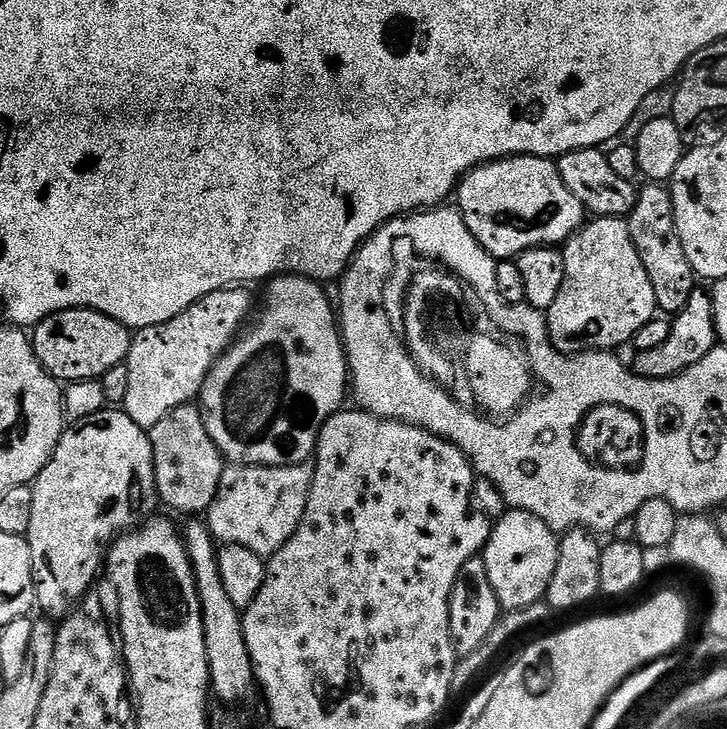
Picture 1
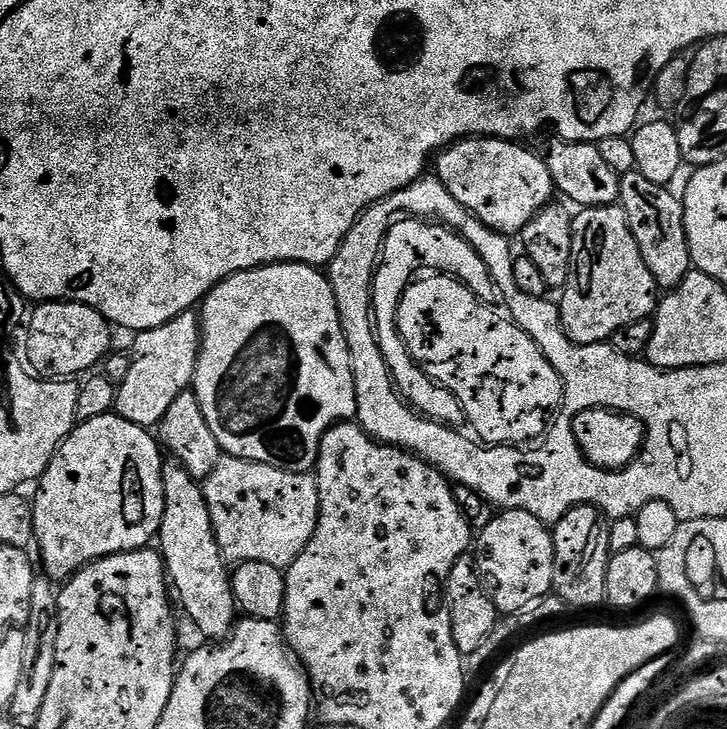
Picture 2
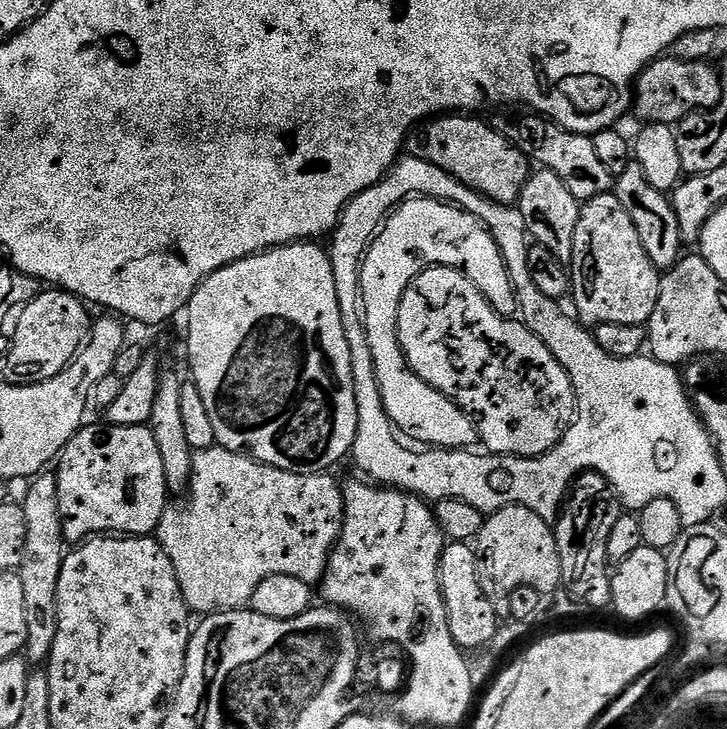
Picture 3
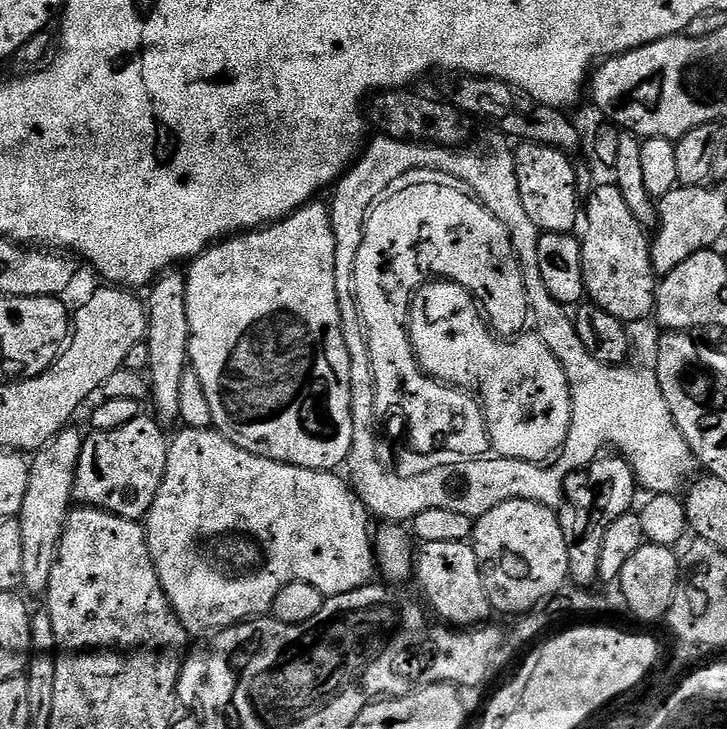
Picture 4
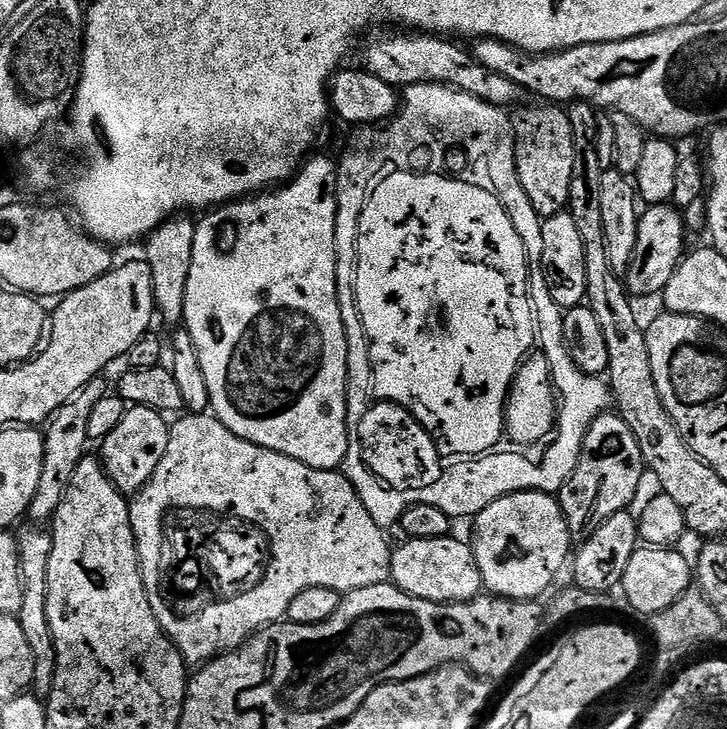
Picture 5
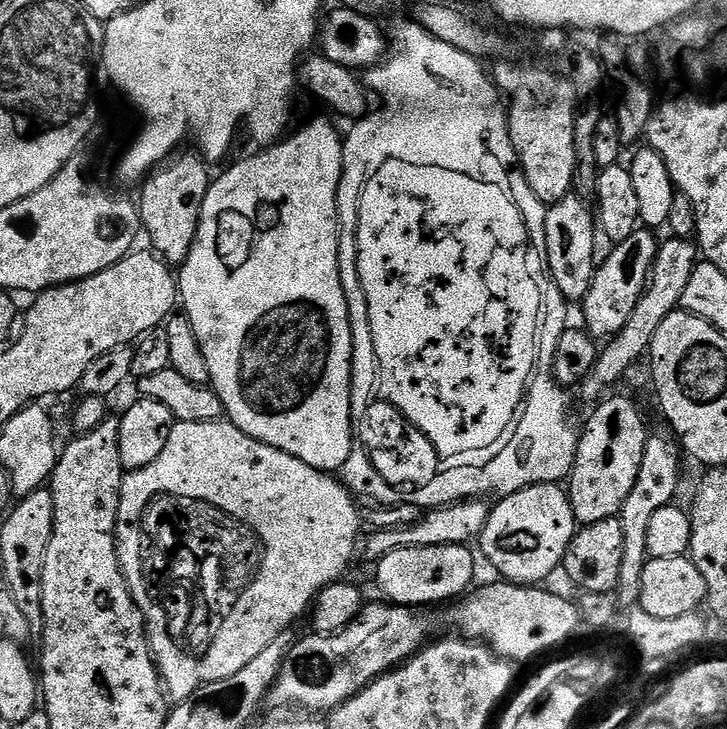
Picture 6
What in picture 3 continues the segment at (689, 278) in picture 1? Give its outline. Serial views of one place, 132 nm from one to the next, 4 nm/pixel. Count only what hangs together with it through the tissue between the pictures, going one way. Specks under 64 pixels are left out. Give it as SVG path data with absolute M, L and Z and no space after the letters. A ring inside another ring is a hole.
M629 162L626 170L622 170L622 174L615 177L614 194L618 202L622 202L626 214L630 214L630 222L634 222L634 230L638 230L638 238L642 238L642 250L646 250L646 258L654 262L657 270L667 270L677 264L684 244L678 230L678 214L674 214L671 199L665 193L654 190L650 182L646 182L642 166Z

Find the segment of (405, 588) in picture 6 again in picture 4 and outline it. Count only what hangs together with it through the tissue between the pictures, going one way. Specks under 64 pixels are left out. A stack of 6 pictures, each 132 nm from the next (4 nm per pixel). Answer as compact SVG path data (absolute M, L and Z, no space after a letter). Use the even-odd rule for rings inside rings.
M426 542L420 544L414 556L414 580L420 583L424 596L428 599L427 607L441 616L445 625L457 630L467 630L485 623L488 615L493 615L494 609L484 579L478 566L478 558L474 554L471 543L468 542Z

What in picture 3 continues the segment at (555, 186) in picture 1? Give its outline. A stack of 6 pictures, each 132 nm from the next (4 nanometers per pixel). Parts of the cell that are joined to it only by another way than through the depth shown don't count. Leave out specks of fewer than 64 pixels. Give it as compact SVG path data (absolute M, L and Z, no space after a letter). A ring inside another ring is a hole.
M445 114L421 123L408 133L407 155L438 166L445 174L458 178L458 182L462 182L467 188L486 197L487 200L493 200L499 204L515 205L519 201L520 191L524 189L524 184L530 175L529 157L525 156L522 149L508 141L508 137L503 132L497 130L493 125L492 129L490 125L483 124L482 121L476 119L480 118L472 114Z

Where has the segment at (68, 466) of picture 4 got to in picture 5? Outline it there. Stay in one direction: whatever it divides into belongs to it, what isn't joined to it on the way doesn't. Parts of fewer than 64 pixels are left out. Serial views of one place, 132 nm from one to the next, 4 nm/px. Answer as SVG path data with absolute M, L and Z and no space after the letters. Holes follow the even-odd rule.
M104 378L92 380L78 394L74 394L67 400L55 416L47 421L44 433L44 457L42 458L42 479L38 481L38 490L34 490L34 502L27 511L29 517L33 516L33 521L48 522L52 515L58 510L82 458L89 451L90 441L86 426L90 423L90 414L102 398L109 395L110 388Z

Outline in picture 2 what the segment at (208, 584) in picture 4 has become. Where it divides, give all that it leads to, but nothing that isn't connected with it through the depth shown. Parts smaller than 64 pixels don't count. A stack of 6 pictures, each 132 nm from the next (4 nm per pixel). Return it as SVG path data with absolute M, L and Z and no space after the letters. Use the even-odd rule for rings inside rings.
M224 454L221 455L218 466L214 466L214 470L208 475L208 479L203 481L203 485L204 493L206 494L206 506L210 506L210 522L214 522L214 534L216 535L220 552L224 555L225 561L231 562L233 565L238 565L242 562L267 562L269 566L287 570L296 561L298 554L302 554L302 550L306 550L306 546L318 526L318 518L320 517L318 486L316 485L315 475L307 472L287 472L269 464L259 464L253 460L243 460L237 456Z

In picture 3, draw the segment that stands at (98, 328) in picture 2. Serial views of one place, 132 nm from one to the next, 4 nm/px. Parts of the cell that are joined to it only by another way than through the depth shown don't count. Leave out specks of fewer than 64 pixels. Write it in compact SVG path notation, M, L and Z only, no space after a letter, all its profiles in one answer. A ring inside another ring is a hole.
M63 290L41 291L32 301L24 304L22 318L18 318L18 326L10 334L14 342L14 350L8 353L12 355L10 369L13 373L16 372L15 379L20 382L49 380L58 375L62 369L67 368L76 357L76 353L84 347L90 335L90 319L88 320L87 310L89 311L85 301Z

